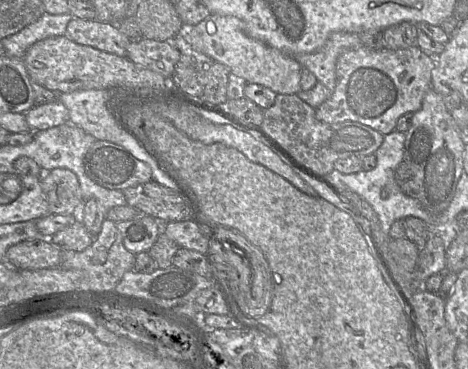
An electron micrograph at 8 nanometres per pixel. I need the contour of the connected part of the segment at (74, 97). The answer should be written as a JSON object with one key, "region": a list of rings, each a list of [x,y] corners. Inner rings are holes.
{"region":[[[88,89],[57,94],[58,99],[67,107],[71,122],[94,136],[97,140],[109,141],[124,147],[135,158],[150,167],[152,180],[174,191],[181,191],[177,182],[158,166],[156,160],[153,160],[150,154],[130,134],[117,126],[106,107],[106,102],[111,97],[111,93],[107,89]]]}

